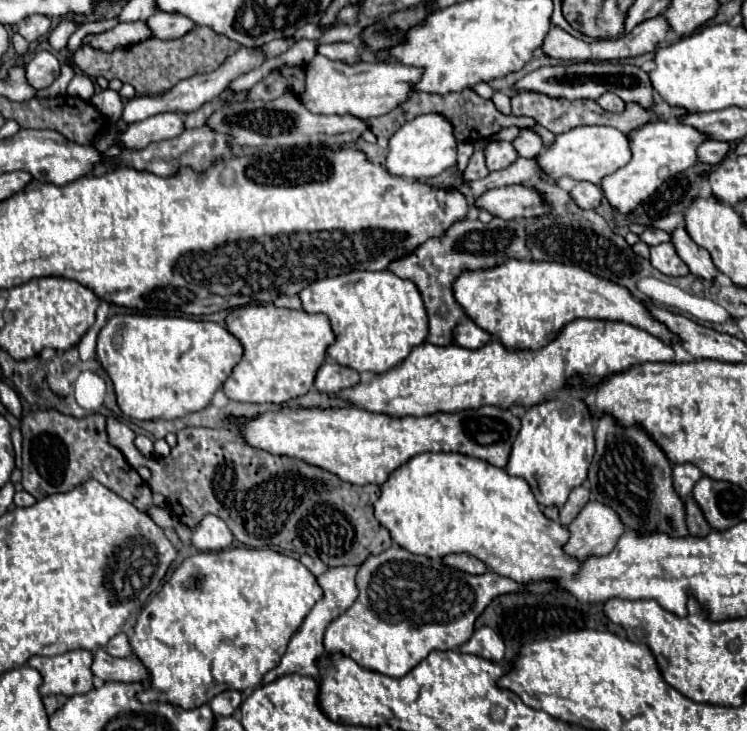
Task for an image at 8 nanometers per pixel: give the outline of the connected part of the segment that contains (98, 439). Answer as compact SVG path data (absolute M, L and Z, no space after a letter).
M56 409L46 411L52 413L32 411L22 419L22 487L36 499L44 499L54 493L68 493L88 479L96 479L122 499L130 501L142 513L148 513L148 507L154 503L152 491L148 483L136 473L136 469L130 467L122 451L110 445L106 417L92 413L88 417L76 419L56 413Z

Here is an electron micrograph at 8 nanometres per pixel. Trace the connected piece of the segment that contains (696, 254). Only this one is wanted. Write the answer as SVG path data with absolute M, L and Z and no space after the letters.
M676 227L670 237L678 257L688 265L692 275L702 279L714 279L718 269L714 269L714 263L710 261L710 253L706 253L706 249L696 245L684 227Z

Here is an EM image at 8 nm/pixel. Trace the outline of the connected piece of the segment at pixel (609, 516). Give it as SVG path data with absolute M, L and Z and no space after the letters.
M588 501L568 529L570 541L566 543L566 553L586 559L590 555L610 553L624 533L624 523L612 507L600 501Z

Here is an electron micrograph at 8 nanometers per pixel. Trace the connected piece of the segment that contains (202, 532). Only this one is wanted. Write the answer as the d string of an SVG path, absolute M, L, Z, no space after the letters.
M206 515L192 529L192 545L198 547L200 551L222 551L222 549L230 547L232 541L234 541L232 531L216 515Z

